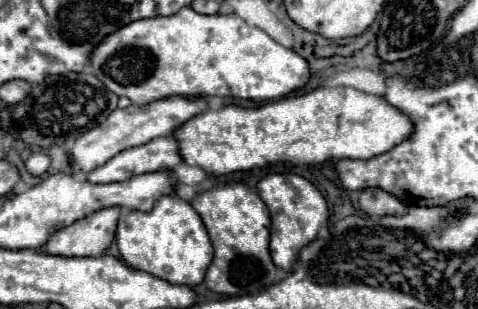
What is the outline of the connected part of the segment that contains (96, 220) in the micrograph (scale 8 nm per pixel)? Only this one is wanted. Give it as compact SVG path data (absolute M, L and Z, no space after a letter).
M103 208L55 232L39 252L55 256L101 256L115 238L121 208Z

